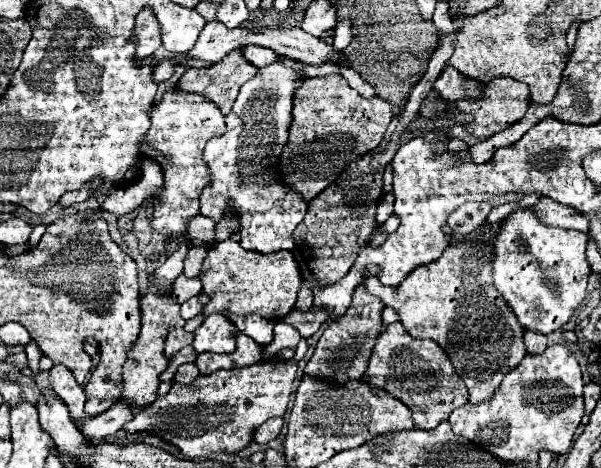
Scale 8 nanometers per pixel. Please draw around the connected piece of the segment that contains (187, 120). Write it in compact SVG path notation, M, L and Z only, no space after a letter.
M178 87L168 89L162 95L162 101L150 109L150 129L146 133L146 143L142 145L142 155L166 163L164 171L164 189L154 199L152 227L162 235L186 235L186 223L200 213L200 193L210 183L210 173L202 161L204 145L218 135L226 133L224 115L220 109L198 93L186 93Z

